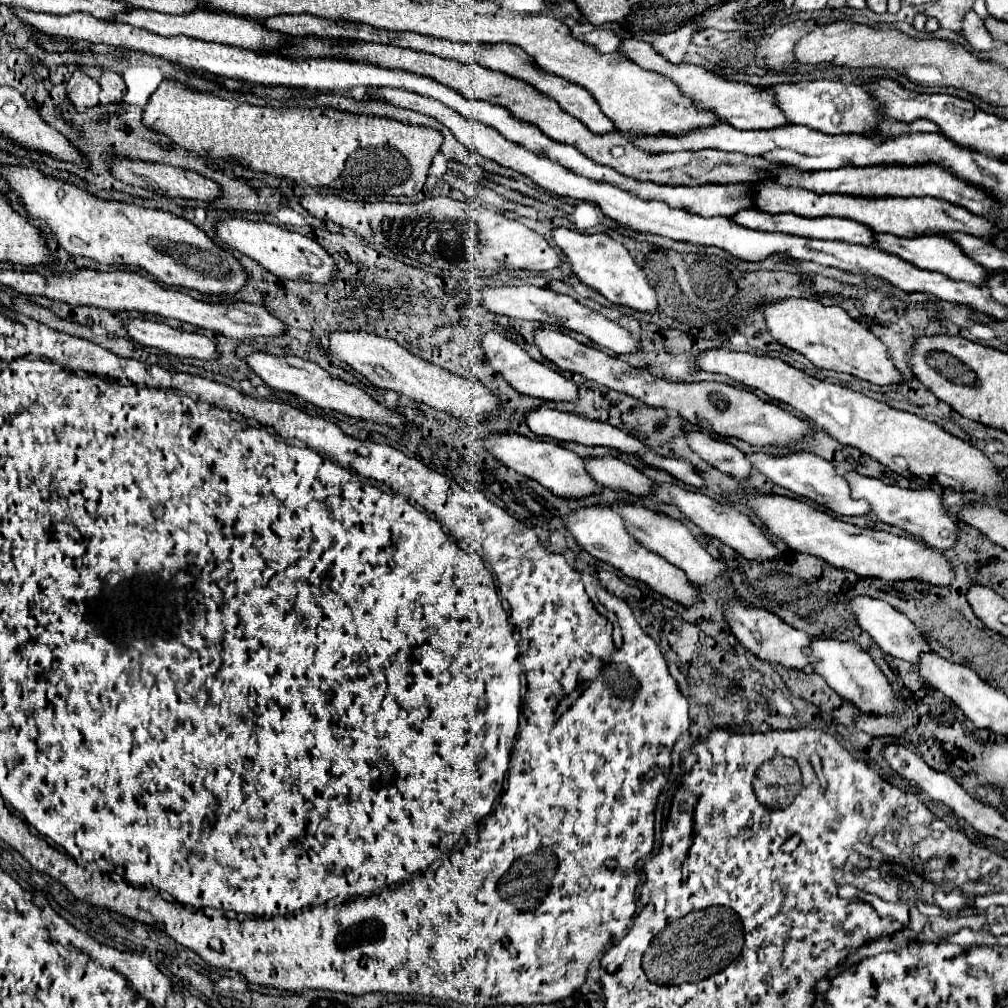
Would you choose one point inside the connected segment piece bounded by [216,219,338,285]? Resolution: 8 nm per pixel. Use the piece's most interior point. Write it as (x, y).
(289, 255)

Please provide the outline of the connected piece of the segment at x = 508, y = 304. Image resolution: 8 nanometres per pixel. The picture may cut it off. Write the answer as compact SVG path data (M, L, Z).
M522 285L522 287L494 287L494 289L482 289L480 291L480 303L482 307L486 307L492 313L498 315L508 315L508 317L516 317L516 319L528 319L528 321L540 321L540 323L550 323L556 325L560 329L568 329L568 331L576 331L582 333L586 337L590 337L594 343L598 343L600 347L606 347L614 353L636 353L640 351L640 341L634 339L630 335L628 329L624 329L622 325L606 319L604 315L580 305L576 299L568 297L568 295L560 295L554 293L550 289L544 287L534 287L534 285Z

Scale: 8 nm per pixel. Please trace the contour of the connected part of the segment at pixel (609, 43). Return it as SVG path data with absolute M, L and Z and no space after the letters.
M594 29L586 35L582 35L580 41L594 47L598 53L612 53L612 51L616 51L618 43L622 43L622 39L614 31L606 31L606 29Z

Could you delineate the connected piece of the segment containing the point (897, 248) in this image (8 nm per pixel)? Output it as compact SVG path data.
M874 233L874 243L878 249L898 255L902 259L906 259L908 263L920 267L920 269L928 269L928 271L940 271L944 275L948 275L950 279L968 279L970 283L976 283L980 287L980 275L984 275L984 267L978 263L972 263L972 259L964 257L964 253L956 247L956 243L952 243L946 237L940 235L920 235L920 237L896 237L896 235L884 235L884 233Z

